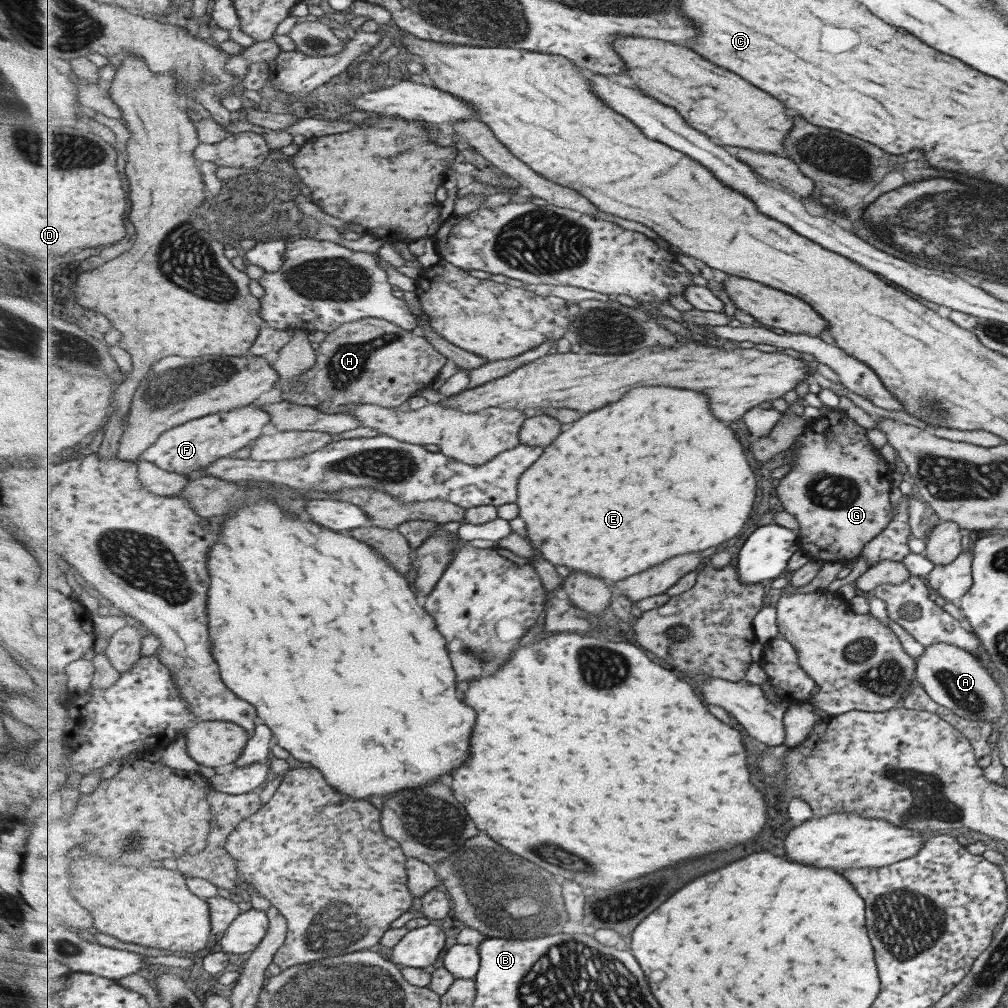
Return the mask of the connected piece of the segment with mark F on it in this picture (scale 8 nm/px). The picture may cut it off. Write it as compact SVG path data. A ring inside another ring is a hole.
M257 404L196 418L191 422L166 430L156 440L156 443L145 450L144 454L135 462L145 459L168 472L186 477L194 475L195 477L202 468L211 466L220 458L231 457L237 450L250 446L256 438L263 434L263 428L265 428L265 424L269 424L270 420L271 415L263 412Z

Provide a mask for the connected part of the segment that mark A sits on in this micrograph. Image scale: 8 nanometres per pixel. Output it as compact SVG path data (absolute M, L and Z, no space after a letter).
M936 642L925 646L923 653L914 661L915 683L924 689L925 694L937 706L942 706L965 720L989 724L997 722L1006 704L1003 691L972 654L956 646Z

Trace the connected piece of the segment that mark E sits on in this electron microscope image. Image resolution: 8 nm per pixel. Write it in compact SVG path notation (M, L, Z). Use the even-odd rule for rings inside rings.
M667 386L631 390L621 402L583 416L567 432L563 432L561 438L553 442L553 446L545 450L545 454L541 456L541 462L537 462L533 470L527 470L524 474L525 476L520 478L519 498L516 504L519 510L518 516L525 520L534 548L539 548L542 556L555 566L566 566L569 570L589 572L597 578L612 580L614 583L641 574L679 554L701 552L701 550L709 552L709 549L735 538L745 528L745 522L751 516L758 493L757 477L747 460L747 454L741 442L737 440L737 434L713 416L707 396L695 390L679 390L679 388L667 388Z

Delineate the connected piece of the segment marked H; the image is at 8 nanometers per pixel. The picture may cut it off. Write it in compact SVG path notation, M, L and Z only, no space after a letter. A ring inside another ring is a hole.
M365 317L355 322L341 325L333 333L326 334L325 340L316 350L317 365L311 371L302 374L291 393L282 394L284 401L297 405L317 407L327 414L349 412L357 405L373 404L395 409L415 396L421 388L431 387L439 372L445 368L448 359L433 347L418 332L407 331L396 323L382 318Z

